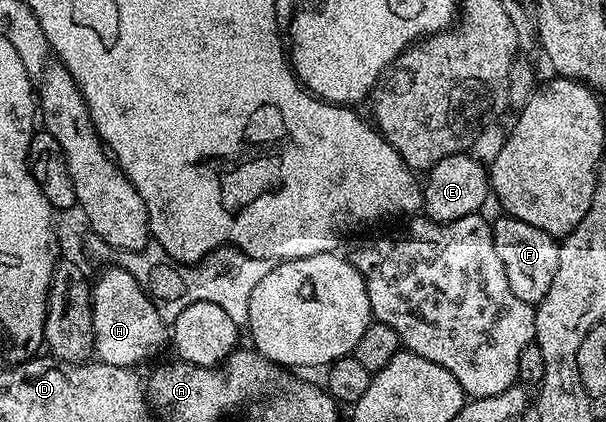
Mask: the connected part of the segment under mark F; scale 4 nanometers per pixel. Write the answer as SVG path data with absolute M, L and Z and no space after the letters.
M507 213L501 216L501 219L493 218L491 224L494 249L498 249L502 269L506 269L506 281L510 281L510 289L517 297L522 297L522 301L538 304L546 293L550 293L550 285L554 285L554 273L558 273L559 242L542 229L526 225L526 221L518 221Z

